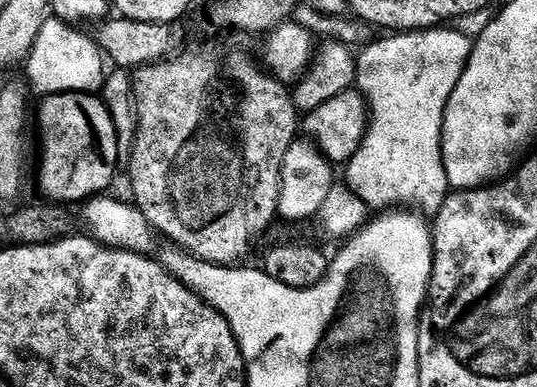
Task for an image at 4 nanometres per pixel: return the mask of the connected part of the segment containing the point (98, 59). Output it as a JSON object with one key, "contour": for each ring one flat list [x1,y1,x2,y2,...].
{"contour":[[57,17,47,18,46,24,40,29,36,41,30,50,30,57,24,64,30,83,39,91,39,96,68,95,71,93,98,93,102,90,108,74,108,63,104,52,93,38,81,35,77,26,71,25]]}

